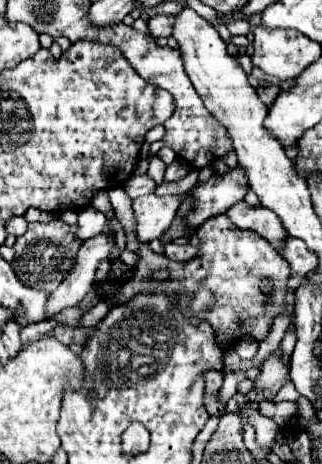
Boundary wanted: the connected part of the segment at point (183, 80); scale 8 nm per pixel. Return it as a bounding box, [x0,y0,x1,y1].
[104,24,232,170]

